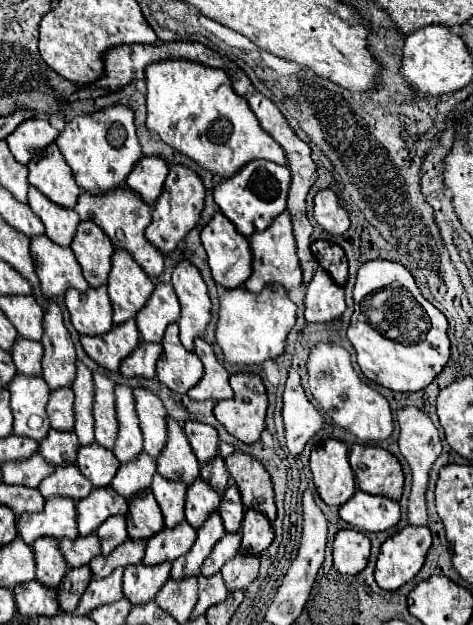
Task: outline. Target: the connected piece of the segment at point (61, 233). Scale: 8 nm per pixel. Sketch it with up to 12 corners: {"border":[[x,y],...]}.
{"border":[[33,186],[29,206],[47,236],[69,248],[81,222],[75,210],[51,206]]}

